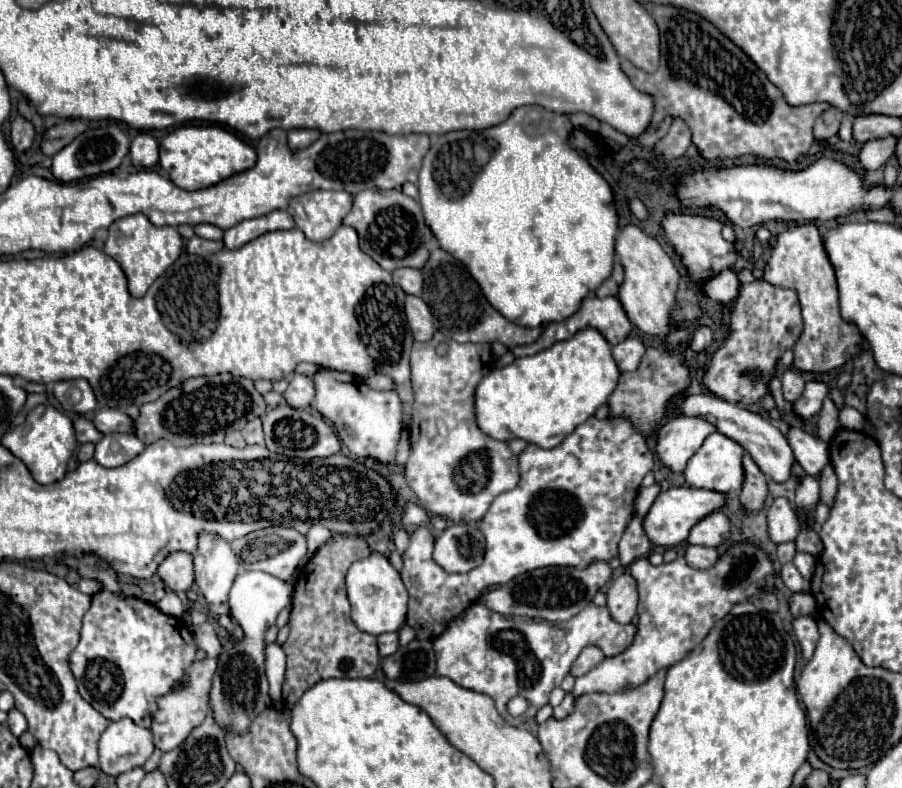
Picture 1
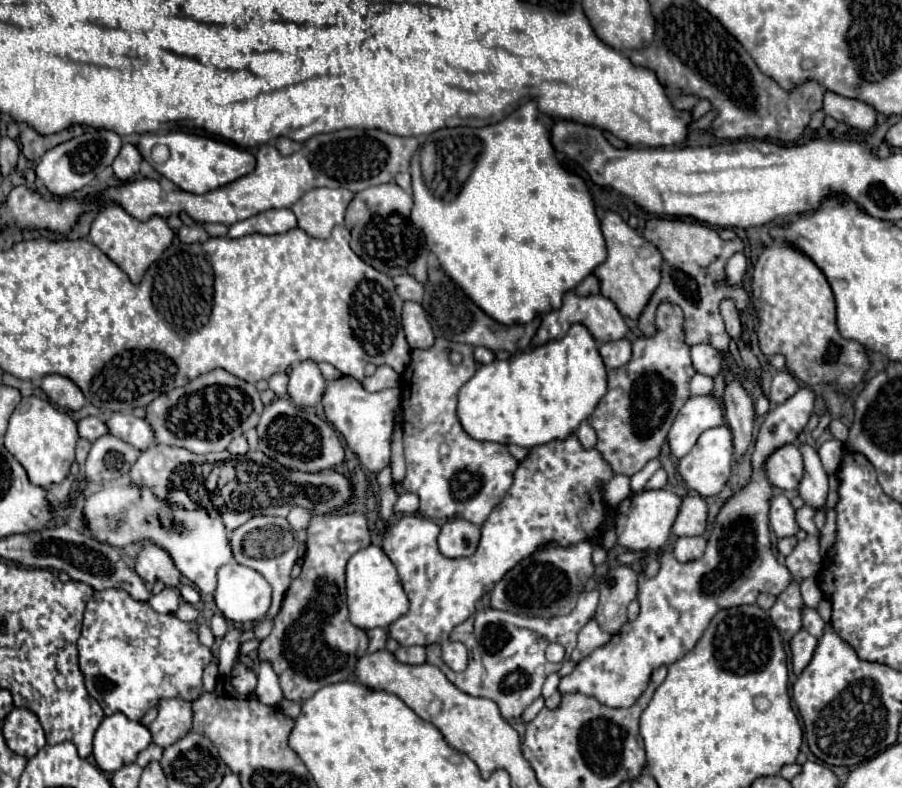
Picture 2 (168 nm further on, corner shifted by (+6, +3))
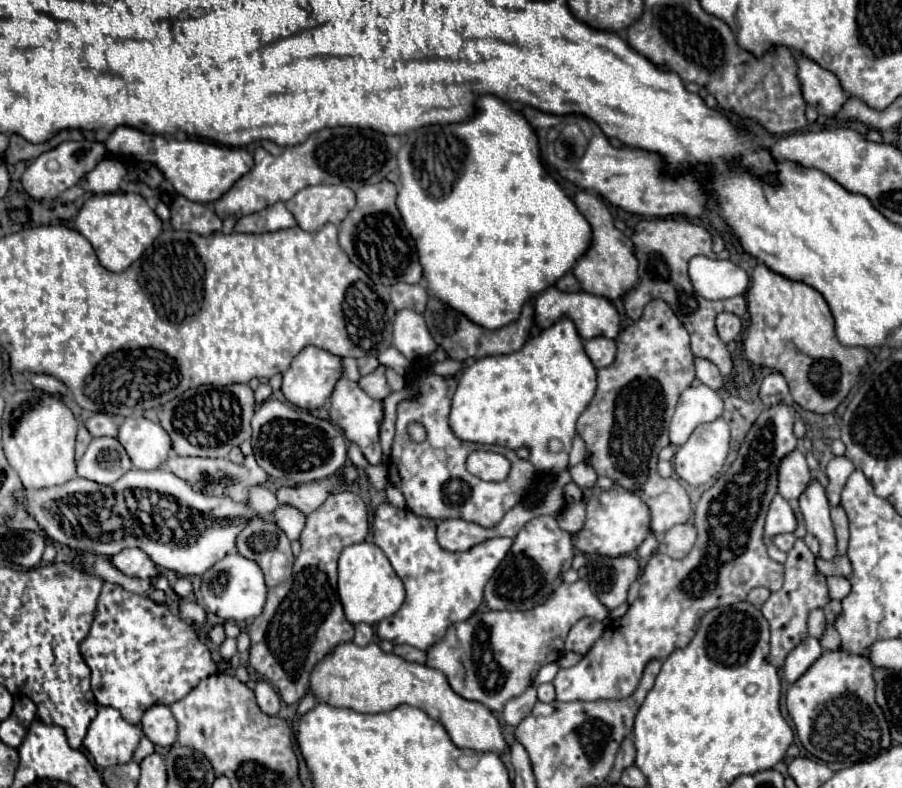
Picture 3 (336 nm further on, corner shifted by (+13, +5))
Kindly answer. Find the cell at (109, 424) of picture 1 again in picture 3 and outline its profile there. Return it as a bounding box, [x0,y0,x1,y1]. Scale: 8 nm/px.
[117,416,171,470]

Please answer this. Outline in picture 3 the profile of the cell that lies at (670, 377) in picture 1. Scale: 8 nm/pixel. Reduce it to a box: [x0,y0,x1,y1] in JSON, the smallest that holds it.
[577,298,695,532]

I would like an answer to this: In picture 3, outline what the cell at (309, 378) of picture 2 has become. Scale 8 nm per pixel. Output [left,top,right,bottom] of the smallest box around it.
[281,346,341,410]

